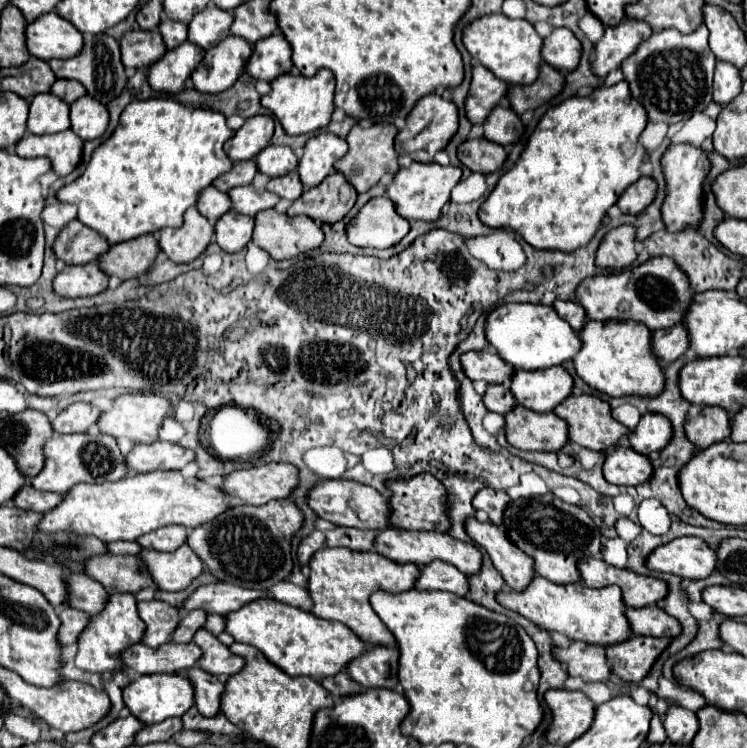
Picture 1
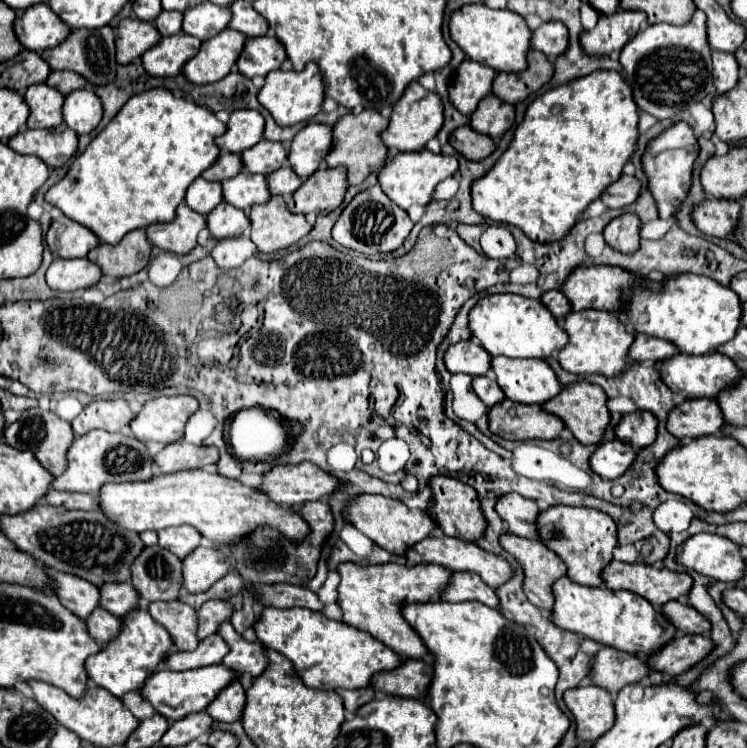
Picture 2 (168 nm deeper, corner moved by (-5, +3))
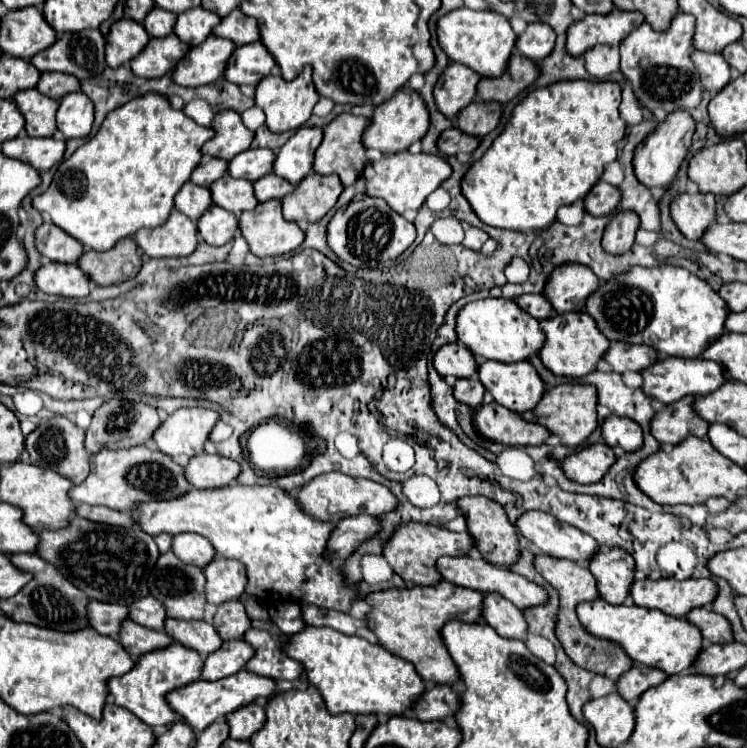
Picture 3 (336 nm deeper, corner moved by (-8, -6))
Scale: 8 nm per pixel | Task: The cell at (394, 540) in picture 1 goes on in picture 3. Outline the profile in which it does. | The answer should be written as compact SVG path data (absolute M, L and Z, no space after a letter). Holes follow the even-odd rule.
M442 556L438 562L436 562L436 570L440 572L440 576L448 582L454 582L458 586L464 586L464 588L472 588L472 590L478 590L478 592L498 592L502 594L506 600L510 600L514 606L518 606L520 610L522 608L528 608L528 606L536 606L536 604L542 604L548 596L546 596L546 590L540 588L538 584L526 580L524 576L508 570L508 568L502 568L502 566L496 566L496 564L490 564L482 558L472 558L472 556L462 556L462 558L454 558L454 556Z

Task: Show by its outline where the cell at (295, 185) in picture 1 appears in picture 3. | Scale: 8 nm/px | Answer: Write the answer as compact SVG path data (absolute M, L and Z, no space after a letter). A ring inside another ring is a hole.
M268 174L268 178L260 178L254 182L254 194L260 202L278 198L282 200L284 196L288 196L290 192L294 192L294 184L290 184L288 180L276 176L276 174Z

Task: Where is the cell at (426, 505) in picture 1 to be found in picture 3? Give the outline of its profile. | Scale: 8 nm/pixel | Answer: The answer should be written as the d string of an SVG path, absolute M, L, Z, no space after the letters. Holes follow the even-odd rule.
M464 496L464 498L456 500L456 506L464 514L468 534L476 542L474 548L482 554L484 560L488 560L492 564L500 564L500 566L510 566L516 562L516 558L518 558L516 526L508 522L508 516L500 504L496 504L494 500L488 500L484 496Z

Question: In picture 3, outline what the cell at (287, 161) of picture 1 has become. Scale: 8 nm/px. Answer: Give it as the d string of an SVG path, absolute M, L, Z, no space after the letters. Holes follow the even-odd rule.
M248 148L240 156L228 162L228 174L234 178L244 178L256 182L258 178L272 174L272 164L276 160L276 152L268 148Z

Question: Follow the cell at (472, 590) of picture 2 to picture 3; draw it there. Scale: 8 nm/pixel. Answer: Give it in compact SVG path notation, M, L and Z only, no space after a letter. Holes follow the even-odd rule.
M484 592L482 598L482 618L484 622L492 624L502 636L524 640L526 636L526 622L522 610L512 606L506 598L496 592Z

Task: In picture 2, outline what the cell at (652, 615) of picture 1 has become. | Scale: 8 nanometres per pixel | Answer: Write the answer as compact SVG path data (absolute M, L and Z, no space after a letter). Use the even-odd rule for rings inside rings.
M669 601L661 607L661 611L669 617L669 621L675 623L675 627L681 635L687 635L687 633L705 635L711 631L709 619L705 615L701 615L697 609L693 609L691 605L685 605L681 601Z

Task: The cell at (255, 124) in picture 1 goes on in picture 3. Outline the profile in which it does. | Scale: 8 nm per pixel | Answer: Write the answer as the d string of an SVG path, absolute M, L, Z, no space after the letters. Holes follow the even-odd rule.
M234 110L218 112L212 128L216 130L216 136L202 146L202 152L208 156L230 160L248 150L254 142L254 132L242 124L240 114Z

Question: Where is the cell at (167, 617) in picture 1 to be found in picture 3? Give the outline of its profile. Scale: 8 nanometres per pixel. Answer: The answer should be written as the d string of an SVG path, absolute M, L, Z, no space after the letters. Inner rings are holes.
M168 618L164 622L164 632L172 640L196 650L200 656L208 656L208 654L216 652L222 644L220 636L216 634L216 628L208 622L204 622L204 620L174 620L174 618Z

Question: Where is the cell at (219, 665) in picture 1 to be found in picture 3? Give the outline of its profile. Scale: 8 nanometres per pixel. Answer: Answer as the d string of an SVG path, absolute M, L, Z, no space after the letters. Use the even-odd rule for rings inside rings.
M250 628L244 640L254 648L254 656L246 662L244 670L272 680L296 680L302 674L302 664L282 652L282 636L270 636L268 630Z

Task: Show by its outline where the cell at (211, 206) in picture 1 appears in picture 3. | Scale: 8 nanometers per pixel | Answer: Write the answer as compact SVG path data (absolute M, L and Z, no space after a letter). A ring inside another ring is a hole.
M186 182L180 188L180 194L176 194L174 208L184 212L194 222L212 206L212 196L208 188L200 188L194 182Z

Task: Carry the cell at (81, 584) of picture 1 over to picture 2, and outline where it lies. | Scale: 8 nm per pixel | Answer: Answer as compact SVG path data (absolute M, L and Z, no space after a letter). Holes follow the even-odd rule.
M107 583L99 591L101 607L117 617L125 617L127 613L139 609L139 593L131 587L131 583Z

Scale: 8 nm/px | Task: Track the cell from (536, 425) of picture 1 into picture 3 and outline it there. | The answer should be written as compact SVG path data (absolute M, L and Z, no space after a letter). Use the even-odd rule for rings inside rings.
M498 402L484 404L474 414L474 428L488 440L504 446L540 446L550 438L550 430L526 422L520 414L500 406Z

